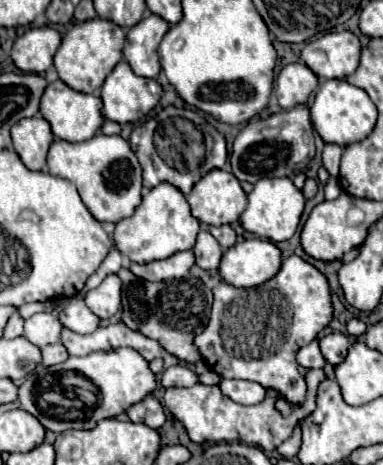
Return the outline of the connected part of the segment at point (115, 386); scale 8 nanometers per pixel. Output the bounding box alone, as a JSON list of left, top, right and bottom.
[18,348,156,434]

